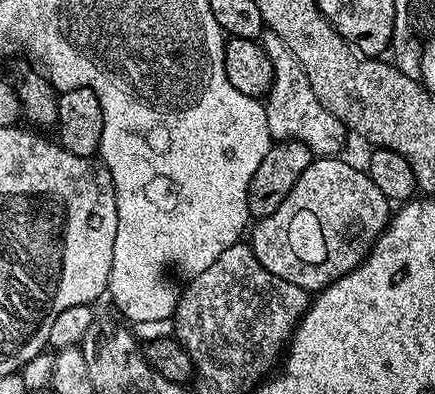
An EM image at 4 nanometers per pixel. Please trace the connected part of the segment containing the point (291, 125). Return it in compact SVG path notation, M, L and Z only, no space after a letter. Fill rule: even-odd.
M265 31L262 43L274 70L272 85L263 101L266 126L270 126L273 141L297 140L305 144L316 158L336 156L339 148L344 144L344 136L346 137L344 123L334 118L334 114L330 114L330 110L326 110L322 102L318 102L318 94L314 94L310 86L310 78L306 78L306 70L302 70L298 58L290 54L290 46L286 46L282 38L278 38L273 32Z

